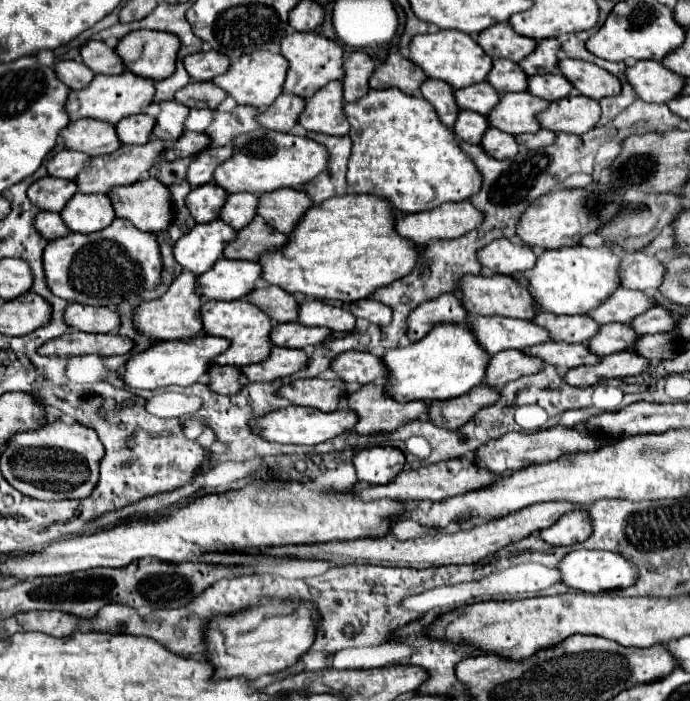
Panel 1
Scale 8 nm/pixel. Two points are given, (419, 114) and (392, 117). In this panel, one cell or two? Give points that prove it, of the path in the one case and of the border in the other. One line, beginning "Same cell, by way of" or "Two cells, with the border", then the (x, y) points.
Same cell, by way of (416, 104), (390, 113)

